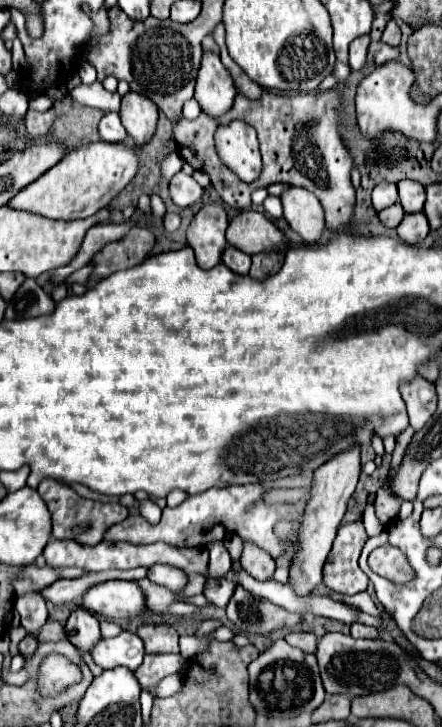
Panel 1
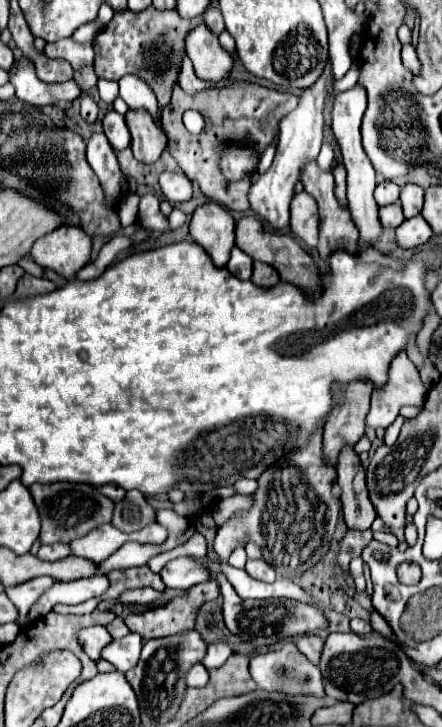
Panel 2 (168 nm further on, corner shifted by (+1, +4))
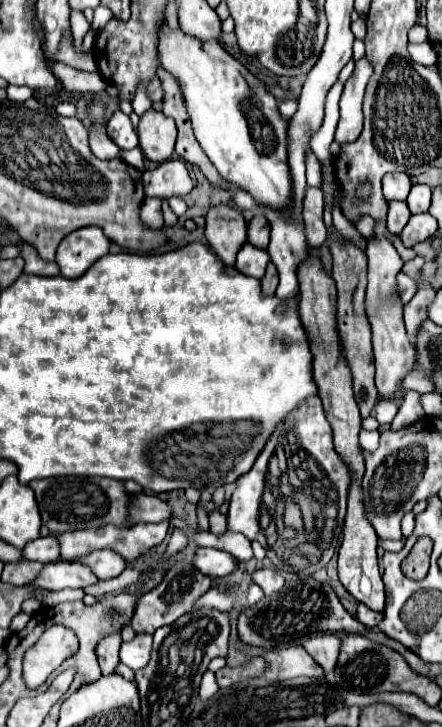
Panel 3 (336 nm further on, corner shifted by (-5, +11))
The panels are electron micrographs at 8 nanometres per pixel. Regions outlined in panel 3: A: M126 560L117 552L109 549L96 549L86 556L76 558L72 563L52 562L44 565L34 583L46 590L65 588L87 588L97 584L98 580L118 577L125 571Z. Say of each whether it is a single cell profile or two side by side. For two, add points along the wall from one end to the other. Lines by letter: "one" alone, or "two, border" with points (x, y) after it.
A: two, border (73, 562), (86, 565), (98, 579)

